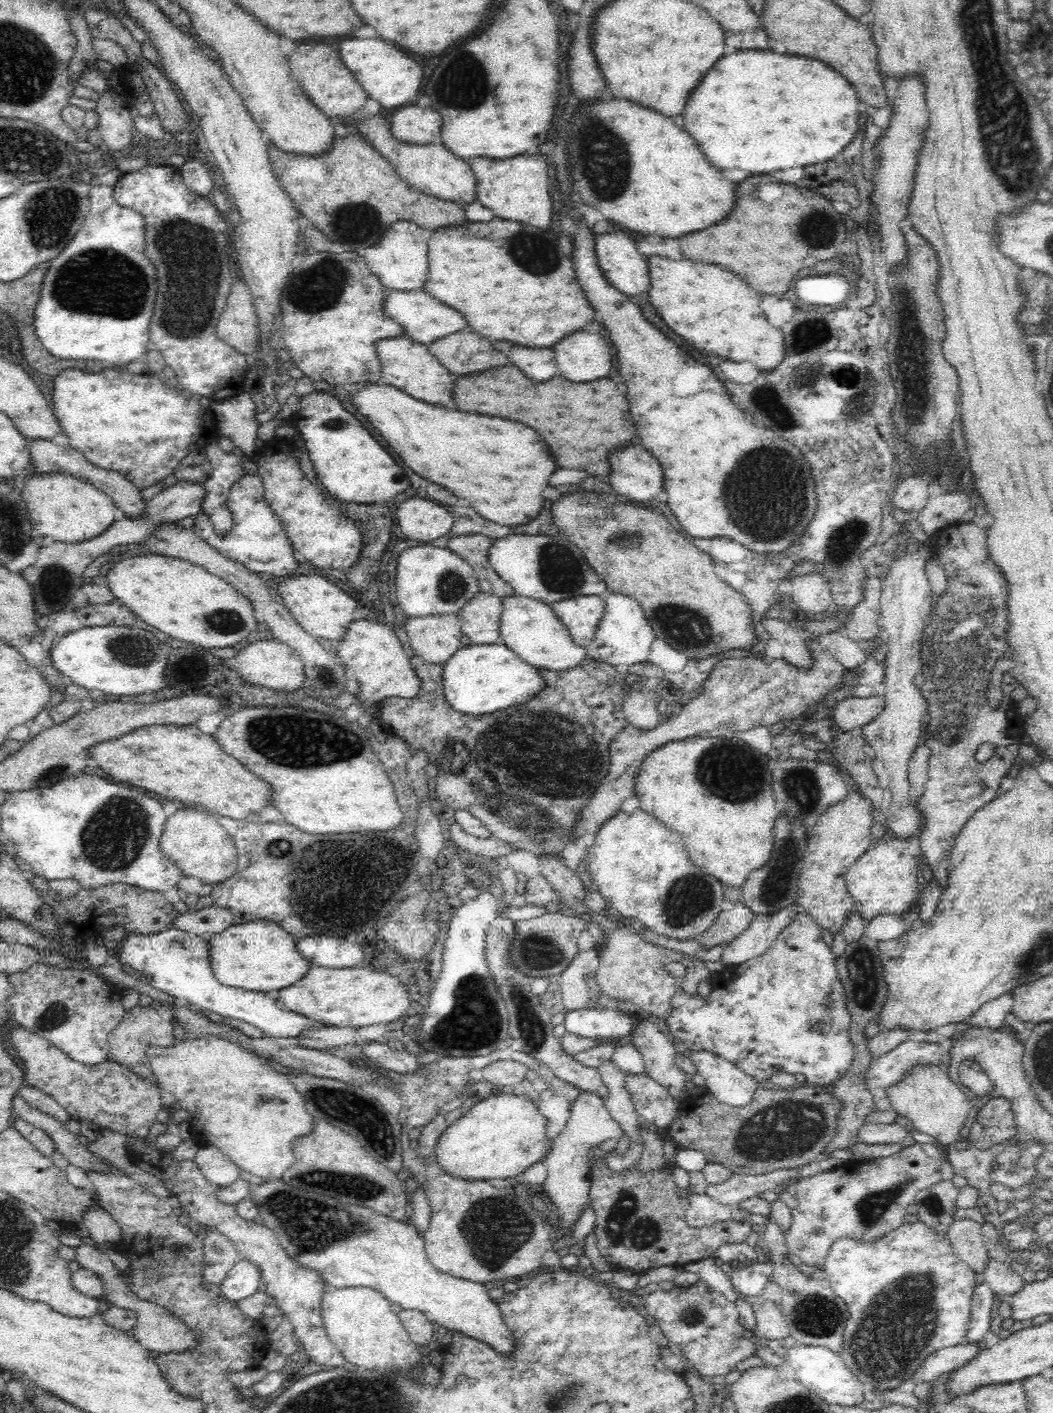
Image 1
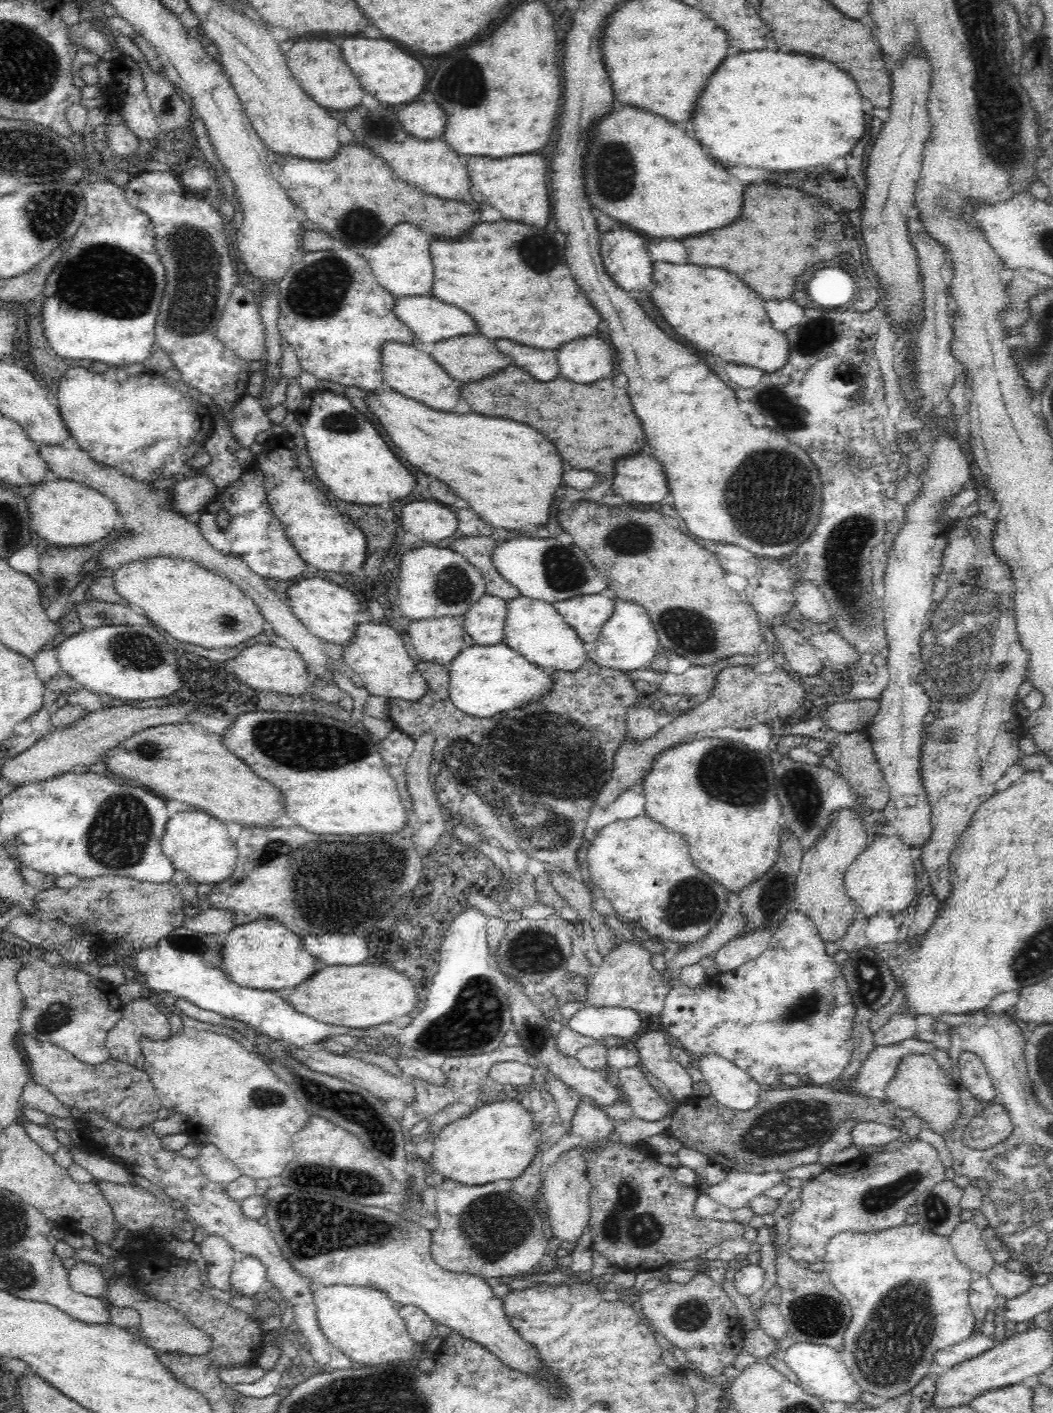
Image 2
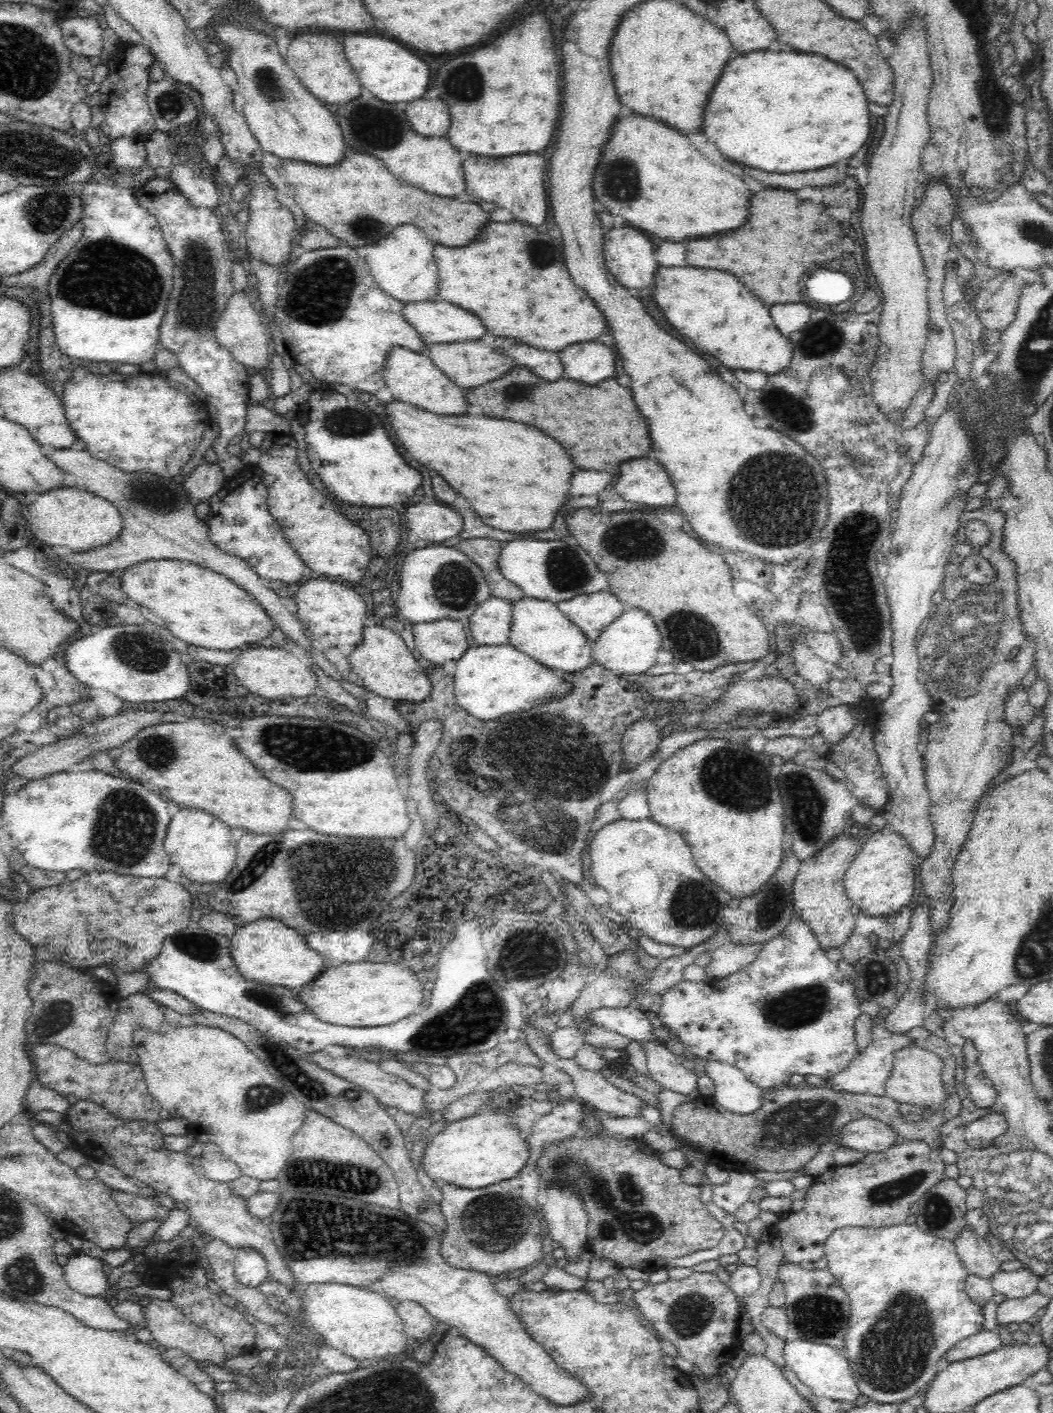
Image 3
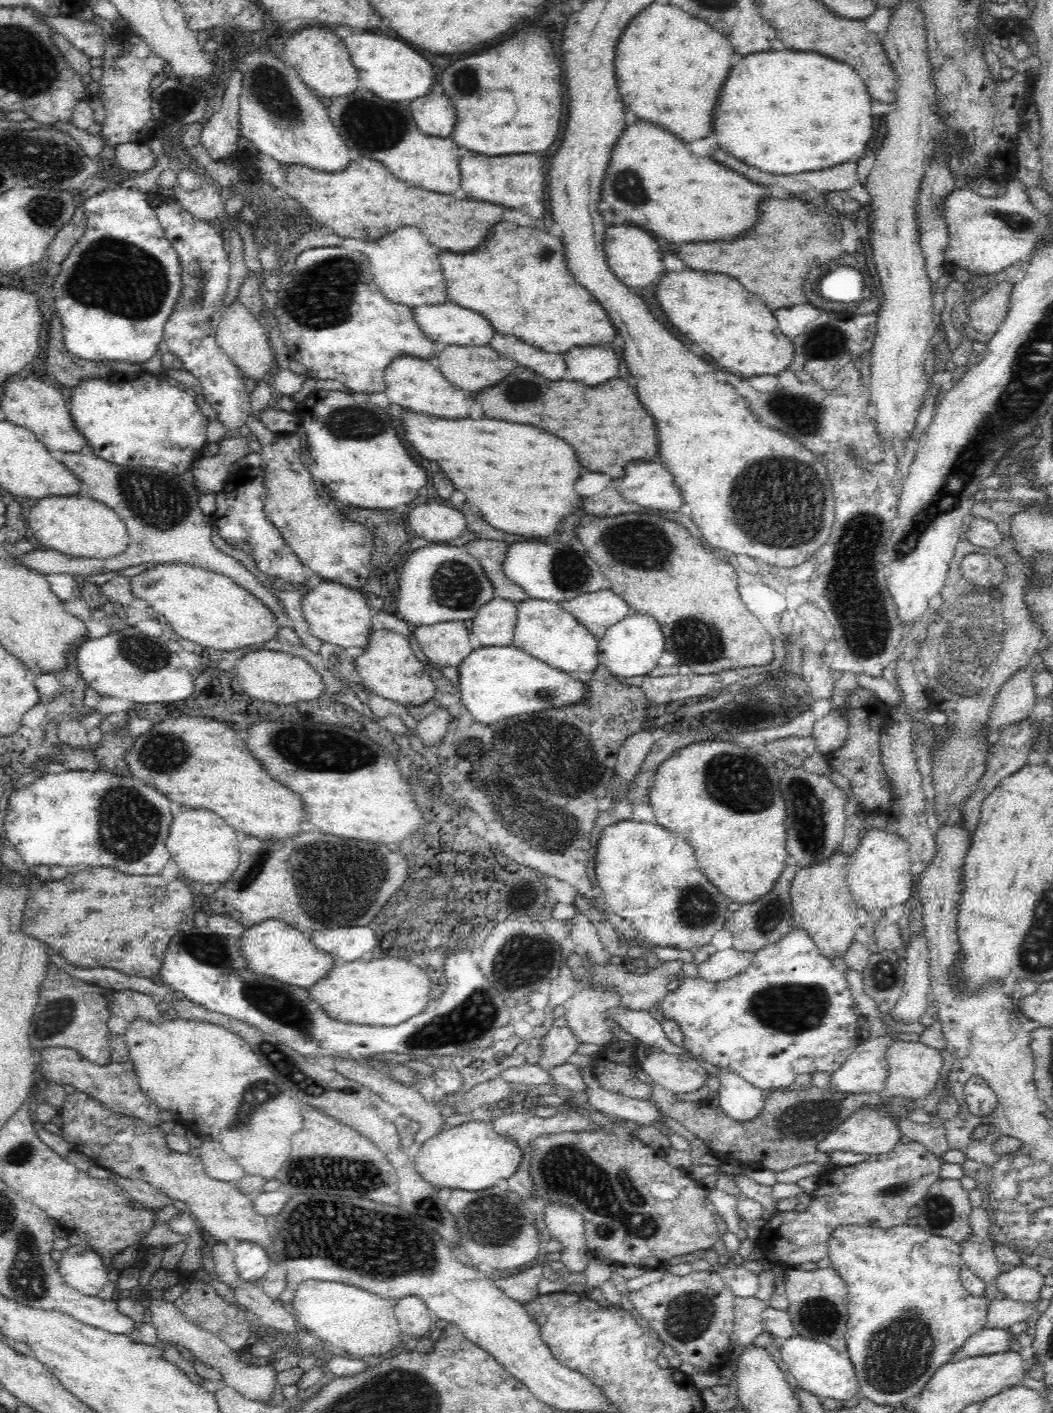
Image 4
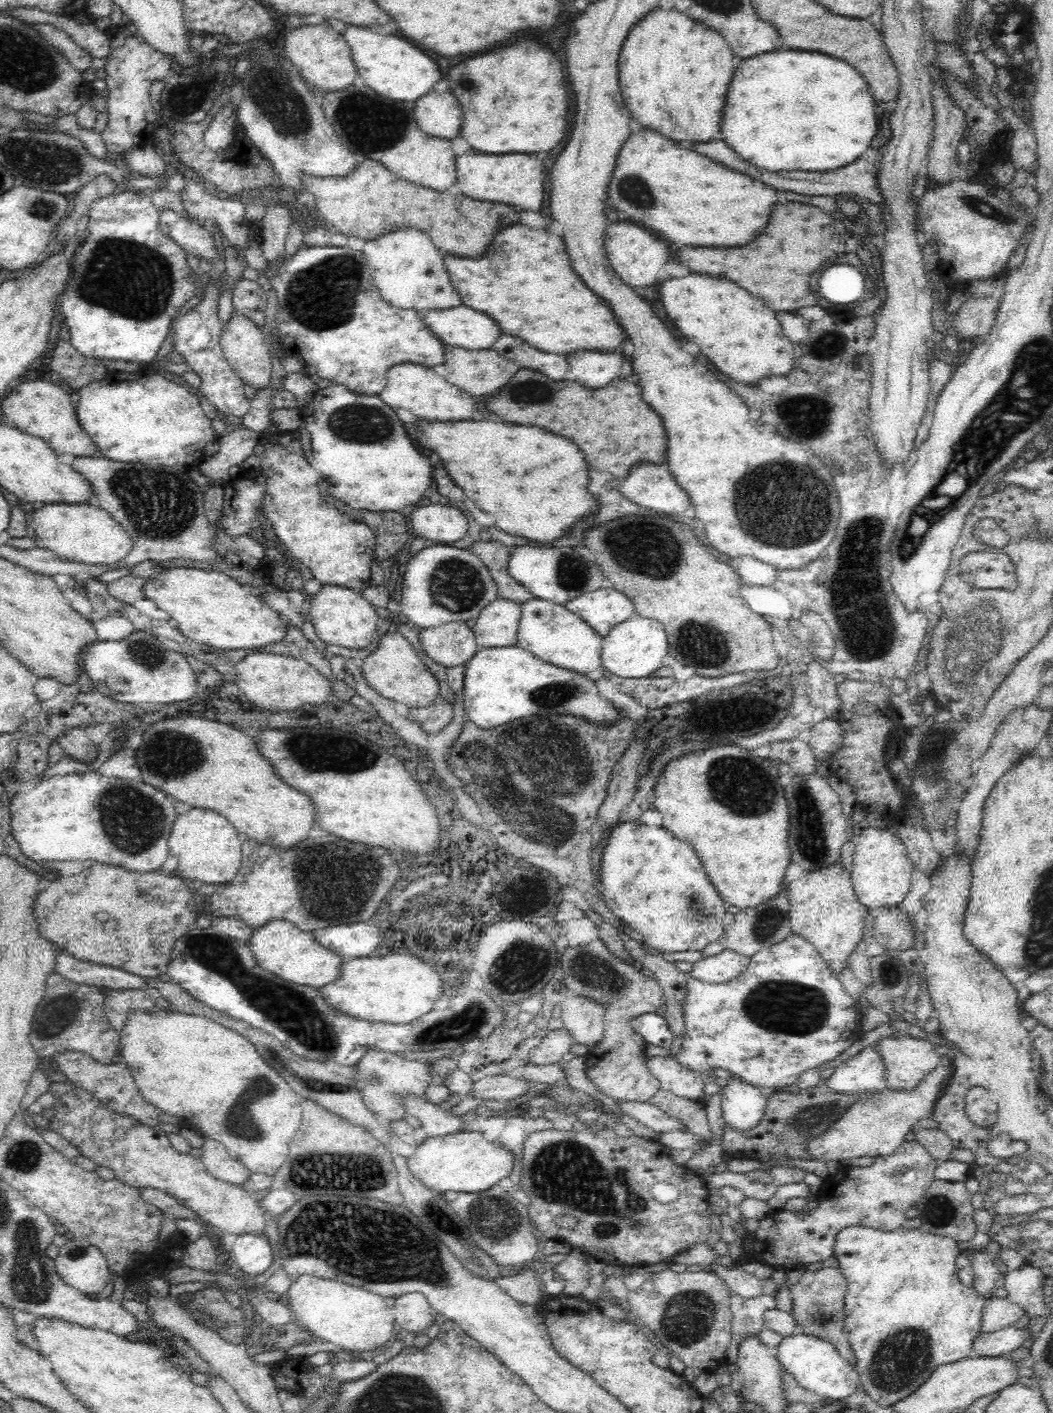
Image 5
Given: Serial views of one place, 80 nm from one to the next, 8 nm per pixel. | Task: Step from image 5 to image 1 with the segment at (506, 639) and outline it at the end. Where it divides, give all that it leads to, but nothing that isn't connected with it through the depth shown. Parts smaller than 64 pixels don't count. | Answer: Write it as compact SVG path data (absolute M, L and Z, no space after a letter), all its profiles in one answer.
M478 591L456 612L462 634L476 644L499 642L502 599L492 593Z

